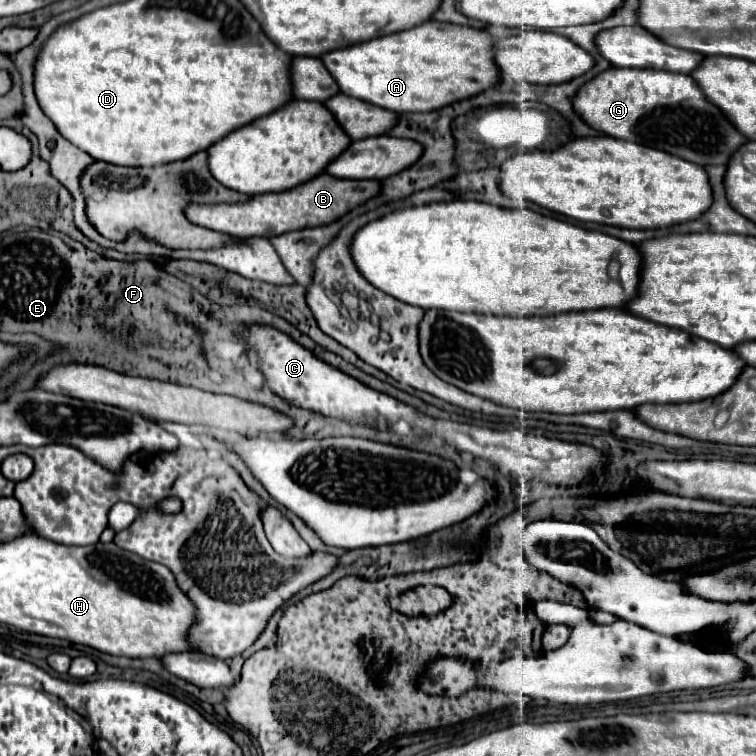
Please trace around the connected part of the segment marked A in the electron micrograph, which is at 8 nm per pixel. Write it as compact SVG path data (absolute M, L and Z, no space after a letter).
M430 20L416 28L388 34L376 40L368 40L344 50L334 50L322 56L322 62L336 78L340 90L348 96L366 100L380 108L404 114L404 112L432 112L450 104L450 100L466 100L466 96L476 96L502 82L500 68L494 60L494 38L486 30L458 26L448 22Z

